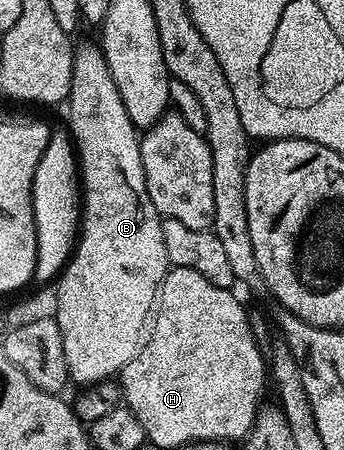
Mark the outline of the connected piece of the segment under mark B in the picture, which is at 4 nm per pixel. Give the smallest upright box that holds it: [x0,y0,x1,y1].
[56,46,168,385]

